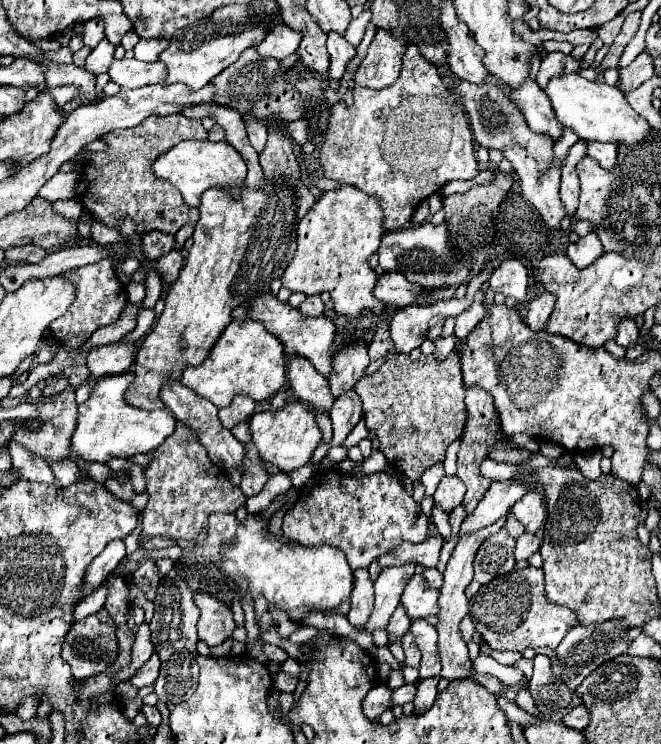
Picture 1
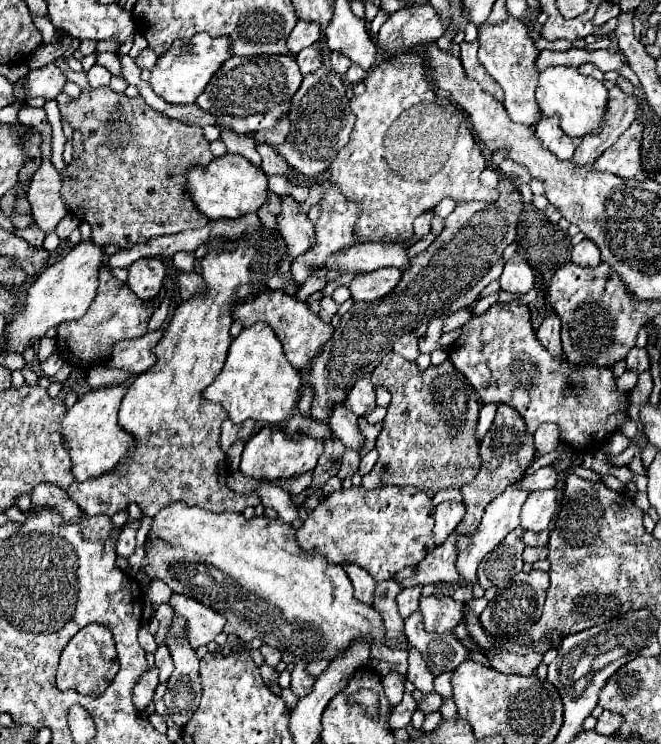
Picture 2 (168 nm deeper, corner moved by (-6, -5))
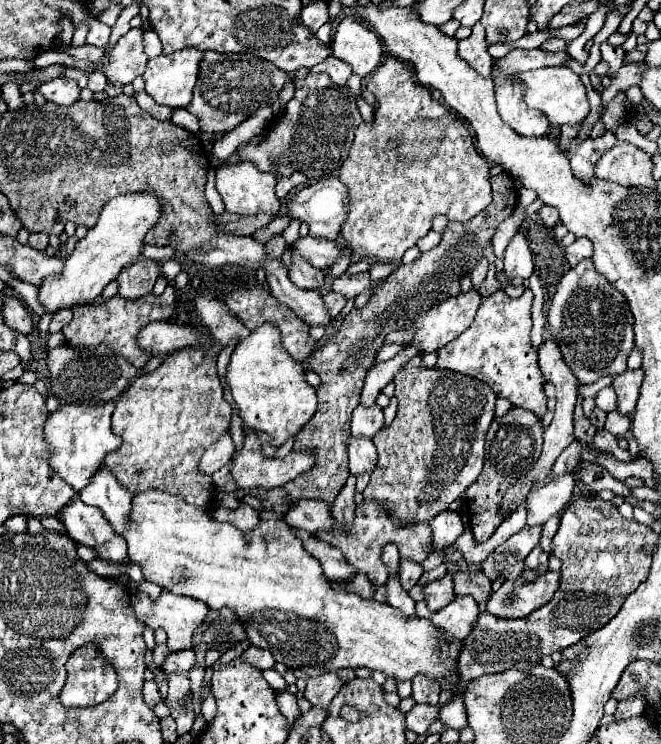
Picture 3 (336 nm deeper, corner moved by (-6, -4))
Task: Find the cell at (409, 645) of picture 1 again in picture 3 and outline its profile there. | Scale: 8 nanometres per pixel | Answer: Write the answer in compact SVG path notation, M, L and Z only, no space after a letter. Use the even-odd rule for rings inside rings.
M417 676L417 680L413 680L413 700L417 704L437 704L439 702L439 692L441 688L437 684L433 684L433 680L429 680L427 676Z

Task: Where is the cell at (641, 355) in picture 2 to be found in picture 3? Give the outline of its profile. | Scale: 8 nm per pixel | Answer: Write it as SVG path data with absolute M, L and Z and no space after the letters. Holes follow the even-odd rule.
M627 370L621 376L615 376L615 380L611 382L617 394L617 412L621 416L633 416L641 382L643 382L643 374L639 370L633 370L633 372Z

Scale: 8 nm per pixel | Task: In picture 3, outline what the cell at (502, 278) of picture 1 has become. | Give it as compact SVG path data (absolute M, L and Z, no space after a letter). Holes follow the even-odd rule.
M517 232L505 248L505 274L509 278L529 278L533 272L531 250L521 232Z

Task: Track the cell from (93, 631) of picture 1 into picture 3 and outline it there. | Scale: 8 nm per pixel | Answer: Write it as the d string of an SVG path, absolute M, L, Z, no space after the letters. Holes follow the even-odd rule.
M87 644L67 660L67 682L59 696L65 706L95 706L117 688L117 674L105 664L95 644Z

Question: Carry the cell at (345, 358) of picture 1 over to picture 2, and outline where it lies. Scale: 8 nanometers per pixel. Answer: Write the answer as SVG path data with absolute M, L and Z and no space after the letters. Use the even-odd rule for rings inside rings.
M363 375L353 385L353 389L347 393L345 405L359 417L375 407L375 385L371 381L371 375Z

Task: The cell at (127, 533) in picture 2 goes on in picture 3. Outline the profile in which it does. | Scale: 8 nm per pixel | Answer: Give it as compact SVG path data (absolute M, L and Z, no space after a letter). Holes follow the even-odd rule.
M101 466L93 474L89 486L85 486L79 494L87 506L101 508L113 530L121 534L121 528L125 528L125 516L129 516L131 494L117 482L107 466Z

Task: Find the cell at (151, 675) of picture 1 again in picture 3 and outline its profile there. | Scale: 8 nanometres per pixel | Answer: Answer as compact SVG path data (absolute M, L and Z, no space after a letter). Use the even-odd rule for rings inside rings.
M185 650L185 652L175 652L169 654L169 658L163 664L163 672L165 674L187 674L191 668L195 666L195 652L193 650Z

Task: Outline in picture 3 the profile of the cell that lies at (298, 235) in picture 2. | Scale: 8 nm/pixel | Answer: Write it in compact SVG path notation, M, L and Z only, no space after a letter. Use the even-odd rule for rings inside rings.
M293 254L293 268L289 270L289 278L297 288L303 288L303 290L319 292L325 286L325 272L313 268L299 254Z

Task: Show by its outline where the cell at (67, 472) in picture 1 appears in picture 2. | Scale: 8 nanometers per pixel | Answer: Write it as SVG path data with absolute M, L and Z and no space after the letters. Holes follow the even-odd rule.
M261 225L259 233L247 231L233 241L213 237L205 245L209 249L201 259L205 291L195 293L175 309L161 341L153 347L157 363L137 375L123 397L119 425L135 435L137 449L121 461L117 473L93 477L83 483L73 481L67 489L69 497L87 515L115 515L127 509L129 503L137 503L149 517L155 517L163 505L173 501L199 505L215 513L241 513L261 503L255 493L241 495L225 485L225 453L219 445L219 433L227 413L221 405L205 399L201 391L213 383L223 369L227 349L233 341L229 335L233 307L269 289L267 279L277 275L277 267L283 259L289 259L287 243L277 229L271 231ZM227 243L233 243L235 249L223 249Z

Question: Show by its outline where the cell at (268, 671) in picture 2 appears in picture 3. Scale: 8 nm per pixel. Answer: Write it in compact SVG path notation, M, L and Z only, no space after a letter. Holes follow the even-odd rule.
M281 692L281 694L277 694L277 704L279 704L281 714L287 718L289 728L293 728L297 722L297 716L301 716L301 710L297 706L297 698L289 692Z

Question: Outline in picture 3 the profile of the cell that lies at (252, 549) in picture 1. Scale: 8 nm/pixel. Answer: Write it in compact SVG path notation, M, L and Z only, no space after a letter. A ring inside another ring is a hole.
M147 490L147 492L135 494L133 500L131 500L131 514L129 514L129 518L131 518L131 524L123 532L123 538L127 540L129 560L135 562L135 564L139 564L143 568L145 580L155 582L157 586L161 586L161 588L165 588L165 590L169 590L169 592L173 592L177 596L197 598L197 600L205 602L209 608L213 608L213 610L221 610L223 606L233 608L233 612L237 612L237 616L241 616L241 620L245 620L245 630L249 632L249 642L255 644L255 646L259 646L259 648L263 648L263 650L269 650L273 654L275 662L283 662L291 670L301 670L305 676L319 676L323 672L337 672L341 668L359 668L359 666L365 666L369 670L381 670L387 678L393 678L397 682L413 680L417 674L425 674L425 676L437 680L441 686L449 686L451 688L451 696L463 694L463 690L461 690L461 678L459 678L459 668L457 668L459 652L463 648L461 640L455 640L455 638L445 636L429 620L407 618L397 608L393 608L389 604L371 602L371 600L365 600L365 598L361 598L361 596L357 596L353 592L337 592L335 588L331 588L331 582L325 580L325 576L321 572L321 564L313 556L309 556L305 552L301 540L293 536L293 532L289 530L289 526L285 524L283 518L265 520L265 522L259 522L253 528L253 532L241 532L239 528L235 528L229 522L215 522L215 520L211 520L211 516L203 508L197 508L197 506L187 504L181 496L173 496L173 494L167 494L167 492L161 492L161 490ZM441 640L447 642L447 656L445 658L441 658Z

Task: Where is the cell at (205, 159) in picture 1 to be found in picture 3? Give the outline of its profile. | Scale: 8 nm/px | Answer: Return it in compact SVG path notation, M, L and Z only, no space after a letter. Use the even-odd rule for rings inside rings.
M231 164L231 166L221 166L217 168L217 192L223 198L225 210L241 216L257 216L257 214L279 214L281 202L275 194L275 184L277 178L267 172L259 172L253 168L253 164Z

